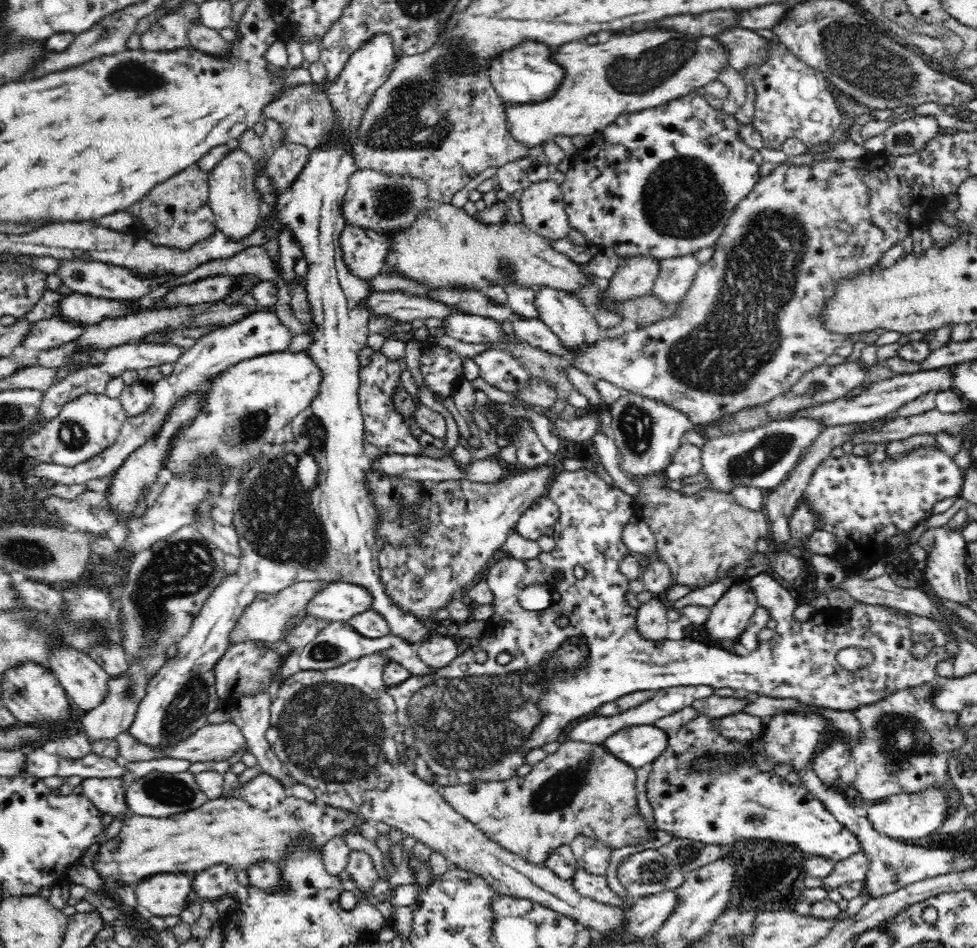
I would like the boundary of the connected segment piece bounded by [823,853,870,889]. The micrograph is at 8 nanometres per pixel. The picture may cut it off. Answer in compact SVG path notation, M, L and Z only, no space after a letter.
M864 853L849 857L848 860L836 861L834 872L823 878L824 888L838 888L850 882L864 882L869 870L870 859Z

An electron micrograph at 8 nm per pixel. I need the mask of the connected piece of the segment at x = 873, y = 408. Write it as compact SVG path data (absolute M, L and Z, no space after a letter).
M958 365L943 367L933 370L924 370L910 373L899 373L894 378L884 379L872 384L862 394L854 397L843 397L834 402L816 405L797 412L797 417L819 418L827 426L838 426L838 424L856 424L856 422L870 422L876 418L884 418L890 412L908 404L928 392L944 392L951 390L954 386L953 370Z

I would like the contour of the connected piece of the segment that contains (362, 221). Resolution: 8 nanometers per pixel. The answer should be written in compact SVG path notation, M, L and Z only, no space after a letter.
M358 169L348 178L348 188L342 200L342 217L346 225L354 225L362 229L400 230L410 226L418 212L436 204L428 197L428 185L410 175L388 175L370 169Z

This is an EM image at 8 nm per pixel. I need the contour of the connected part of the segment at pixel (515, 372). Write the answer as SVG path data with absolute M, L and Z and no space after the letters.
M490 349L475 355L472 360L480 367L480 378L506 393L517 392L532 380L509 352Z

